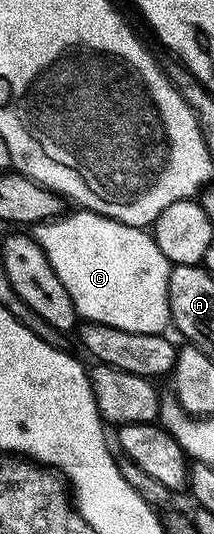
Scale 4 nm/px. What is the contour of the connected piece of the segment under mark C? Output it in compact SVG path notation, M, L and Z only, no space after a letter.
M95 212L75 213L35 225L32 235L68 290L79 317L126 333L165 335L173 323L170 280L174 266L153 235Z

